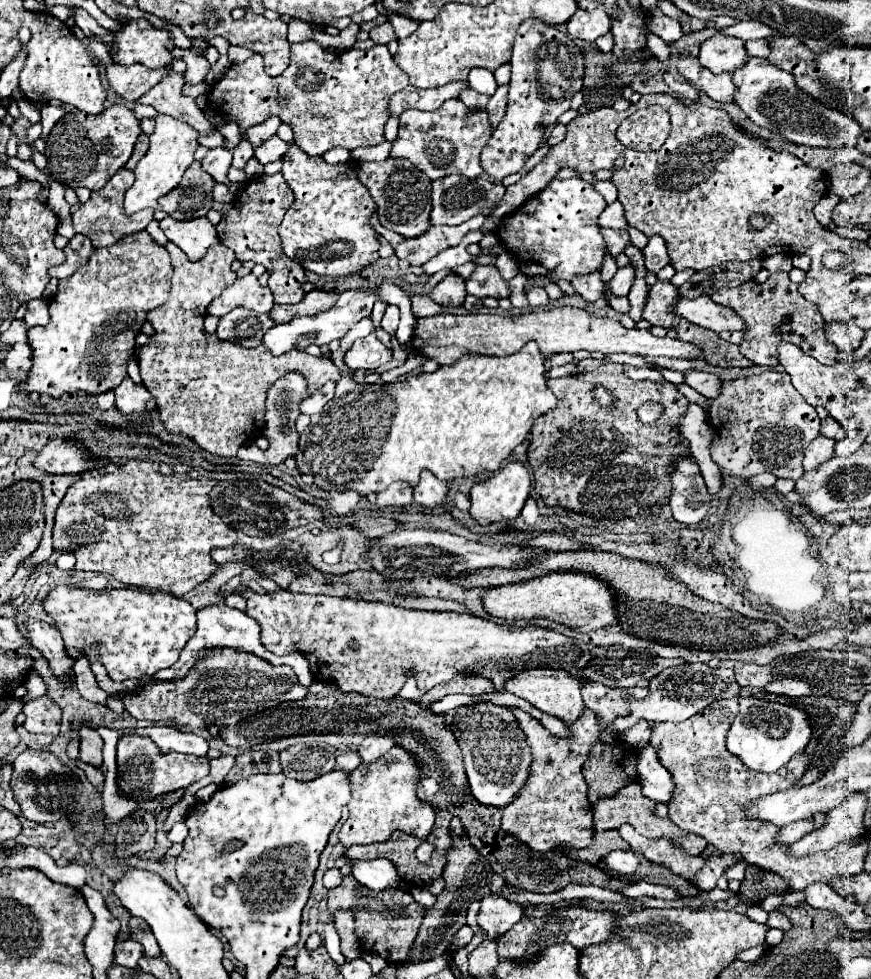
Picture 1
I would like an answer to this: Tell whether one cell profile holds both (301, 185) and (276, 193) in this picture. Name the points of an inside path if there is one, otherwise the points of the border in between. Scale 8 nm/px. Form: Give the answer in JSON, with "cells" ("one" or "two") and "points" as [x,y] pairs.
{"cells":"two","points":[[281,172],[294,194],[294,202],[286,211],[282,224],[278,227],[281,246],[284,253],[292,261],[299,263],[299,266],[304,268]]}

